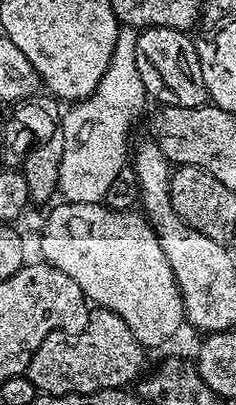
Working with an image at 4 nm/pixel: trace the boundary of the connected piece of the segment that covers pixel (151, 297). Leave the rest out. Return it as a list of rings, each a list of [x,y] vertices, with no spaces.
[[[60,203],[44,225],[44,234],[40,237],[40,253],[47,264],[70,275],[70,279],[82,287],[84,296],[93,306],[114,311],[114,315],[118,315],[122,323],[130,327],[134,339],[146,347],[166,344],[179,331],[180,324],[185,324],[180,285],[176,282],[174,271],[170,271],[170,263],[166,255],[162,255],[156,232],[152,230],[143,212],[109,209],[103,203]]]

